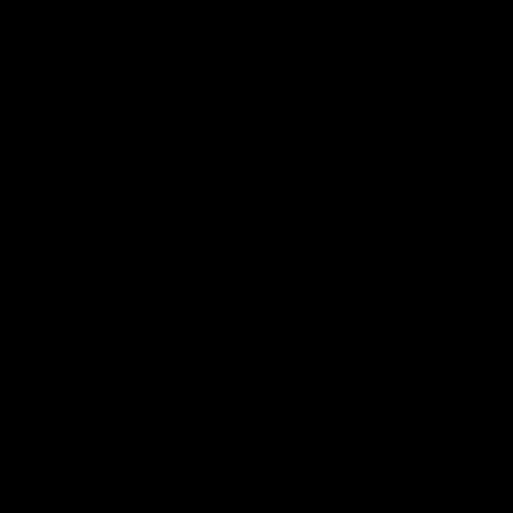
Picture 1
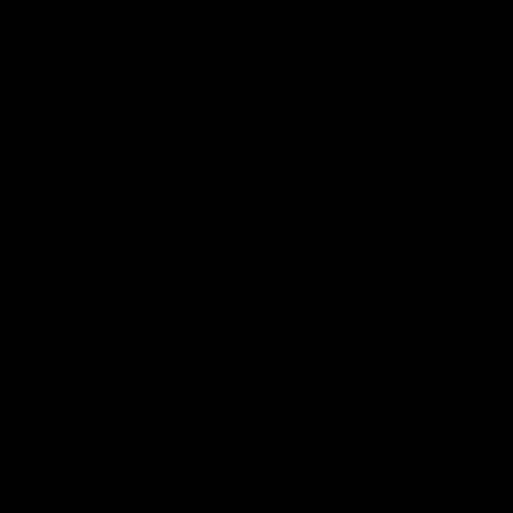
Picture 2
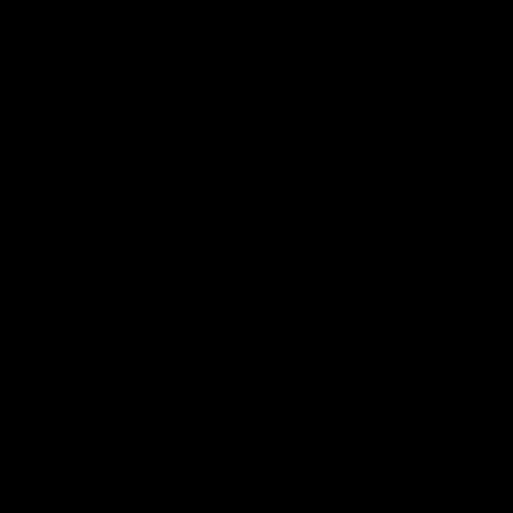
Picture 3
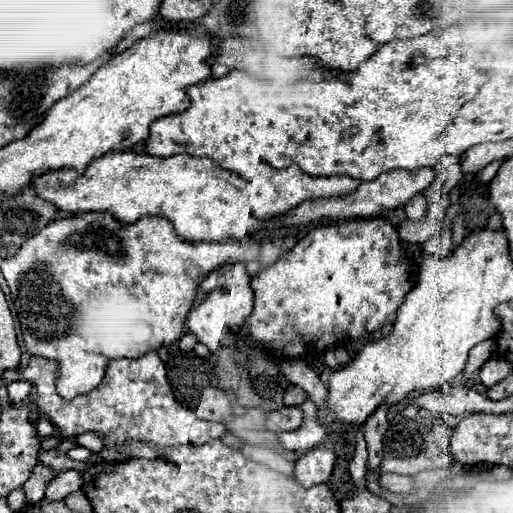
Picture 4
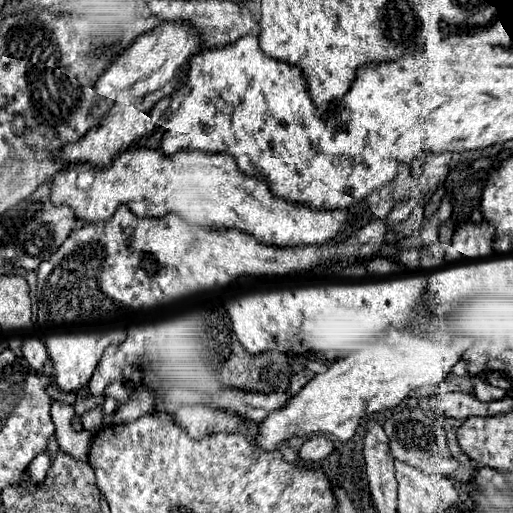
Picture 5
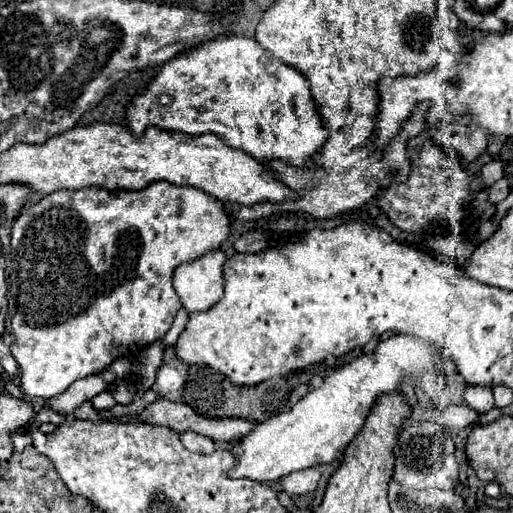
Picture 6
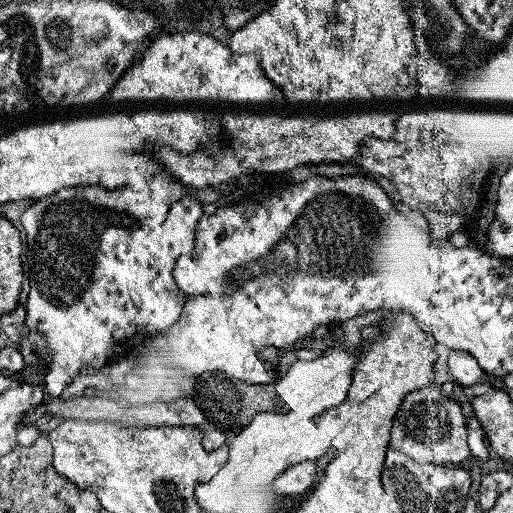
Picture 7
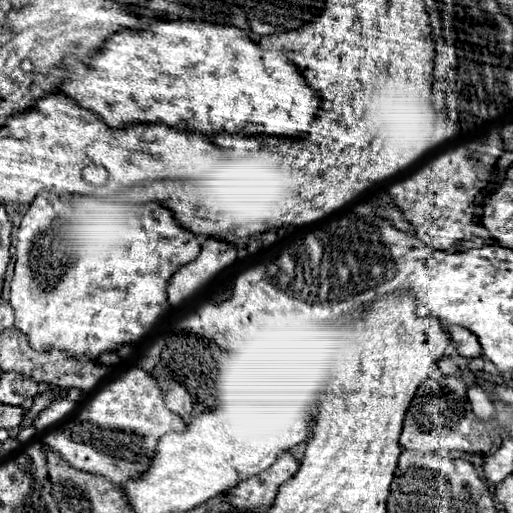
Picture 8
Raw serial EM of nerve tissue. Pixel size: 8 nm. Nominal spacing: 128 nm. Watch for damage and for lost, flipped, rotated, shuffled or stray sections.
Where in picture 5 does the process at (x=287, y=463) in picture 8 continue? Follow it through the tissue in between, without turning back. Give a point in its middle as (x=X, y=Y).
(x=318, y=448)

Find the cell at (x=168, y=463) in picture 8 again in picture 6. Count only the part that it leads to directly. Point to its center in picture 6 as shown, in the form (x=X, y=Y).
(x=318, y=429)

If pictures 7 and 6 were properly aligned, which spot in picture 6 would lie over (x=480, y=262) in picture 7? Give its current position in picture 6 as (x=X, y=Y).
(x=492, y=283)

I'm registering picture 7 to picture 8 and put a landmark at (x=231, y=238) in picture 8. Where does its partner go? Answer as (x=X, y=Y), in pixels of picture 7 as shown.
(x=197, y=182)

